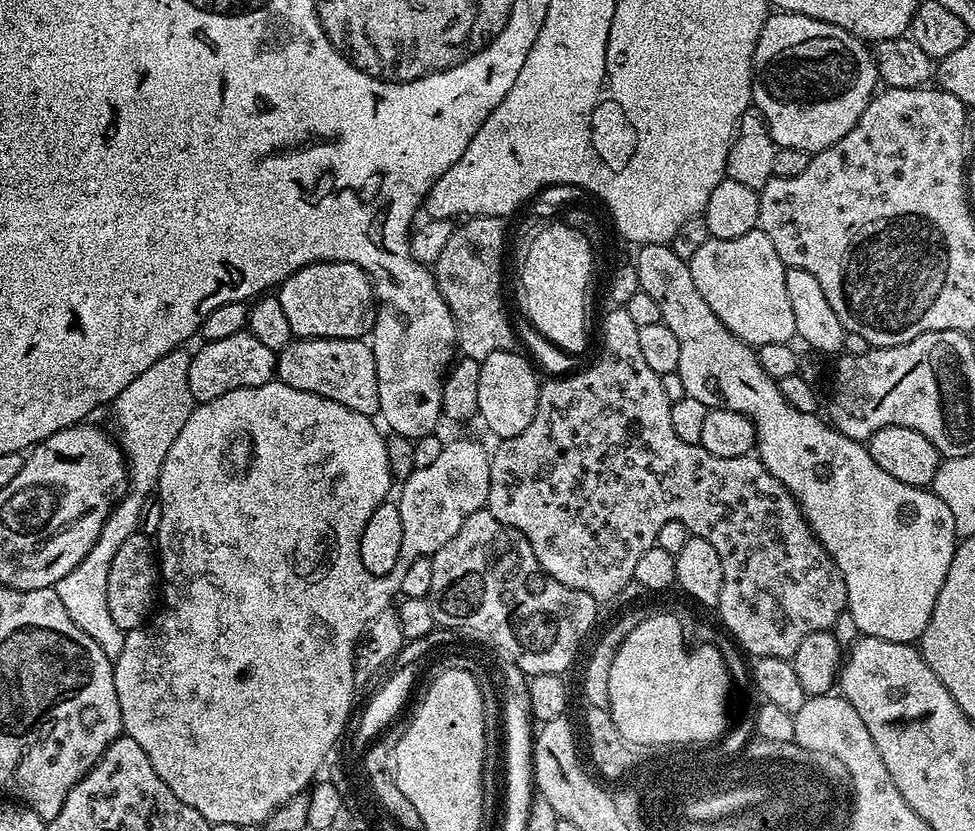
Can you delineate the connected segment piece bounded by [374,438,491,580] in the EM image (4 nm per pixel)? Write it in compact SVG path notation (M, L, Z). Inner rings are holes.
M470 440L447 441L442 453L430 465L416 468L408 479L401 483L400 494L396 497L402 525L402 548L393 569L384 575L375 575L375 580L388 580L390 575L407 575L408 562L416 562L418 558L430 558L457 534L458 529L472 513L487 505L490 488L491 453L480 443Z

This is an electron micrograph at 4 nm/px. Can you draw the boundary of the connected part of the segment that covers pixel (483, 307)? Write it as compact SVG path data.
M473 216L457 223L434 265L436 285L456 323L459 351L470 360L485 360L490 354L517 347L508 312L504 309L504 224L503 216Z

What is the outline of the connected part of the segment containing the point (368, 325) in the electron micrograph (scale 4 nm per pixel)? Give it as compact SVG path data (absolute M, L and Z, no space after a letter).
M322 262L302 266L278 285L282 310L290 322L293 337L346 338L367 337L376 325L378 301L368 273L350 262Z

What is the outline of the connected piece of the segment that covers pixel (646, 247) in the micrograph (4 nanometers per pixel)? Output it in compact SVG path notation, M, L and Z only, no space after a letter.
M642 244L639 245L637 252L640 253L634 257L634 263L638 274L638 282L640 283L640 291L650 294L650 298L654 298L654 302L658 302L662 323L674 333L674 338L678 338L678 371L682 378L685 396L698 398L698 402L702 402L710 410L725 408L750 417L752 425L756 428L755 455L759 456L761 462L766 466L766 470L770 470L770 474L774 474L774 478L778 478L778 482L782 482L782 486L786 486L788 493L799 504L800 513L804 515L804 521L807 522L816 538L822 542L824 549L832 555L833 562L836 563L838 570L844 575L846 590L848 591L846 611L854 618L857 633L878 638L882 641L898 642L899 644L915 643L930 622L934 602L942 590L942 582L946 582L950 562L956 553L958 537L954 526L954 514L950 514L950 506L946 506L946 502L942 502L942 498L938 498L935 492L928 488L906 486L906 482L898 482L898 478L886 474L886 470L882 470L882 466L878 466L878 462L874 462L874 458L870 458L867 447L861 441L846 438L846 434L842 434L837 428L832 427L827 419L821 418L819 420L819 415L816 412L794 410L794 406L790 406L790 402L786 402L786 398L782 398L782 390L778 381L770 378L770 374L766 374L766 370L762 370L762 366L756 357L756 348L734 335L720 321L718 314L714 314L710 310L710 306L706 306L706 298L702 298L698 286L694 286L694 278L688 269L688 261L678 258L671 246L668 244Z

